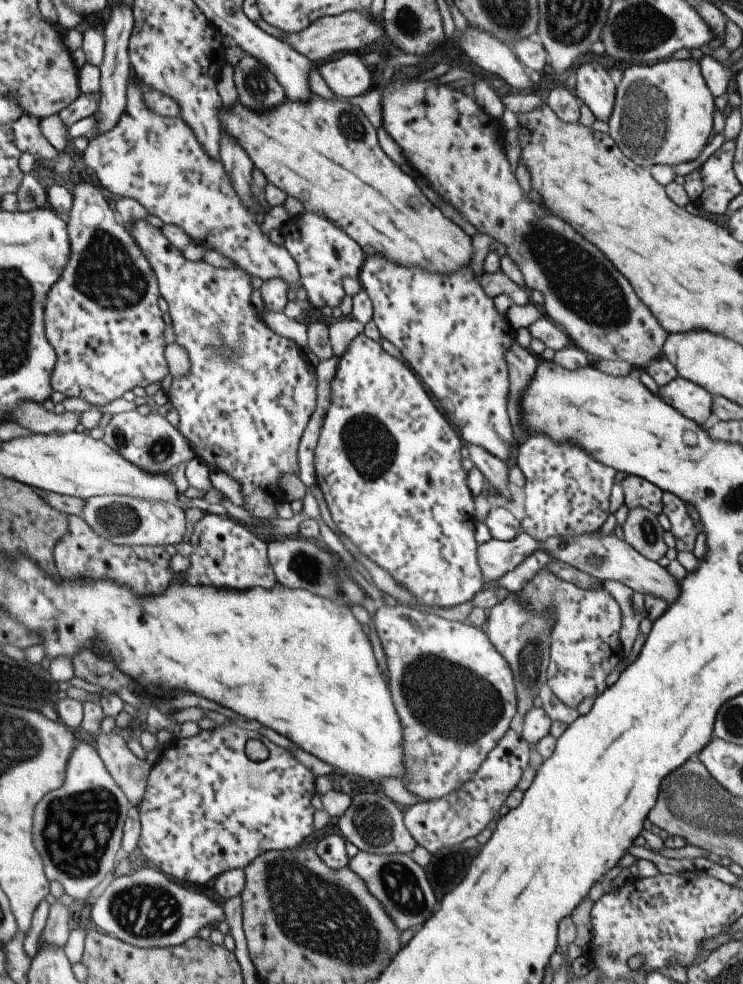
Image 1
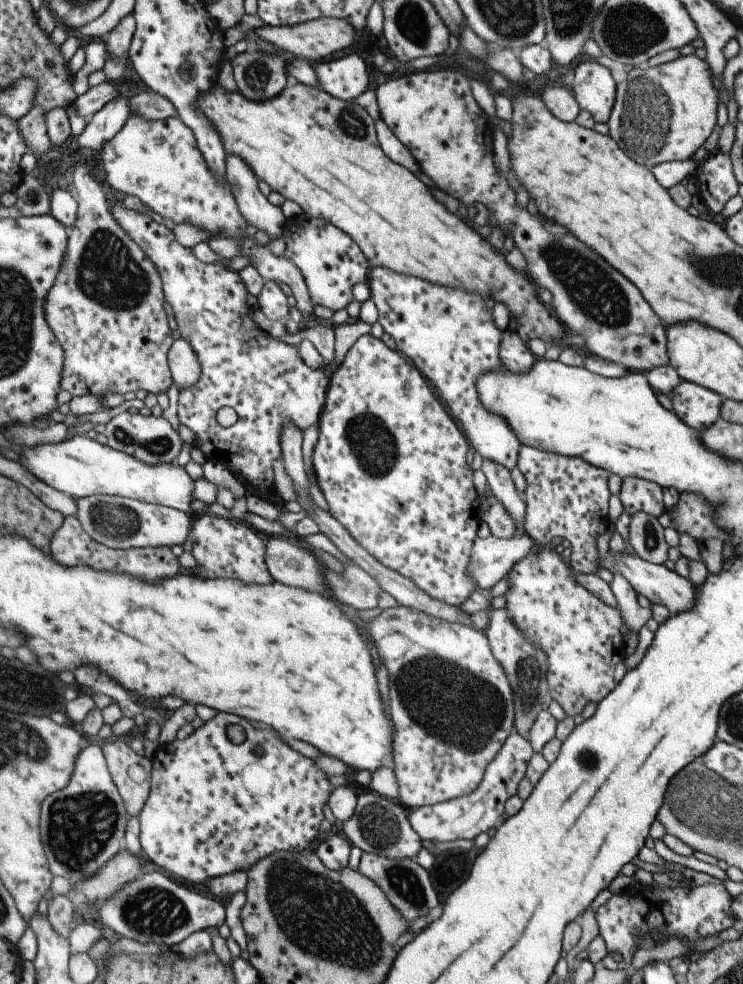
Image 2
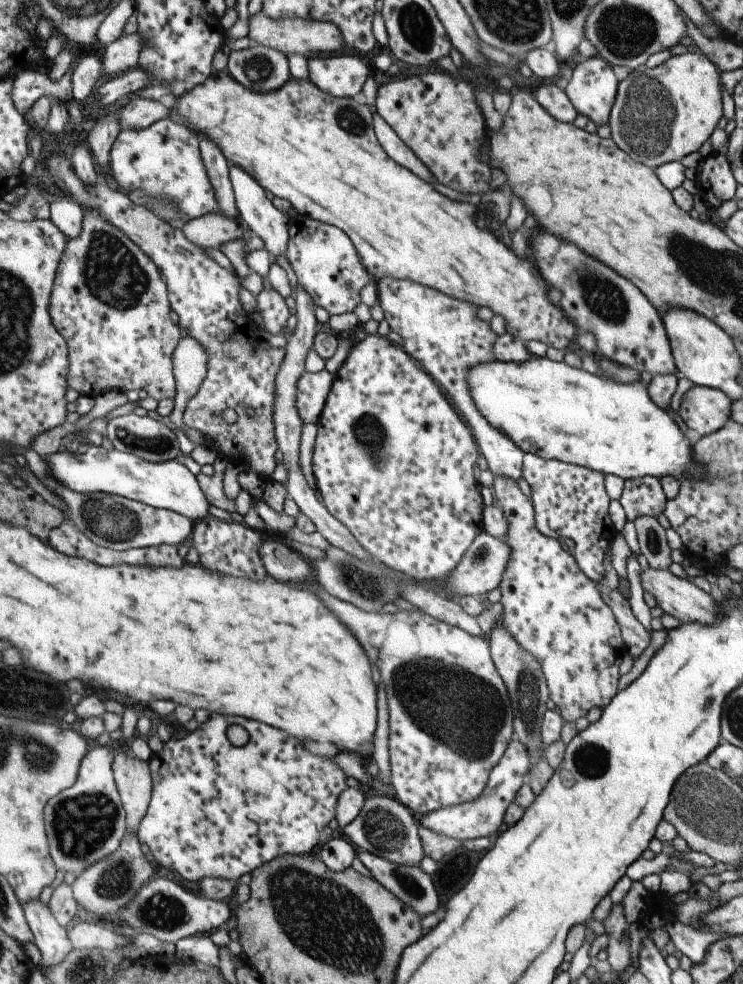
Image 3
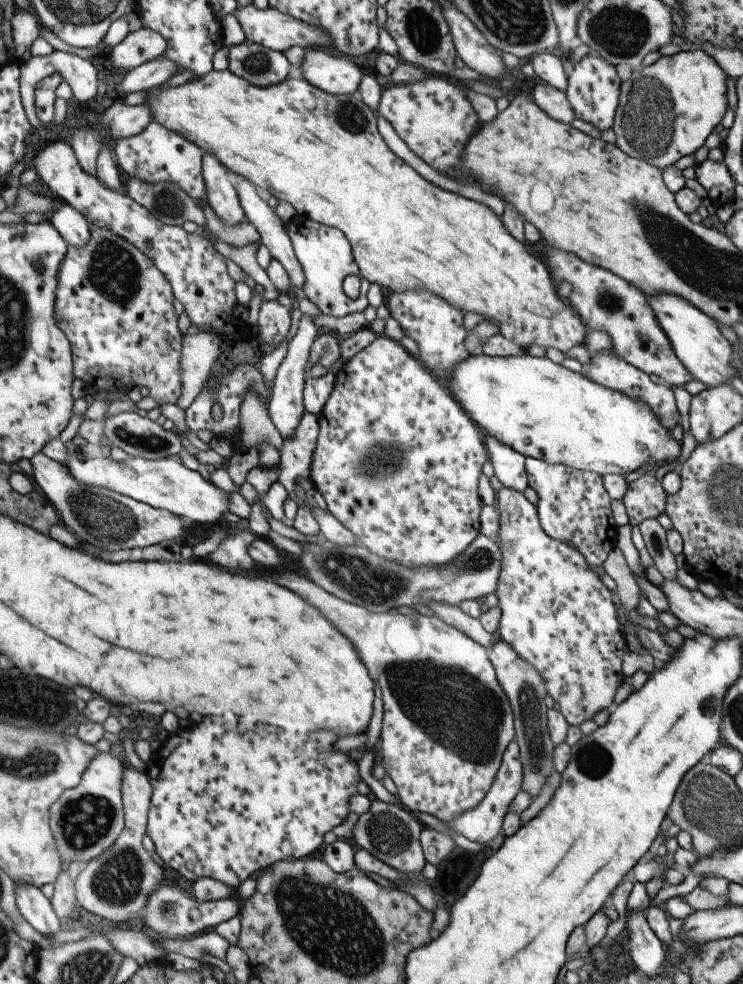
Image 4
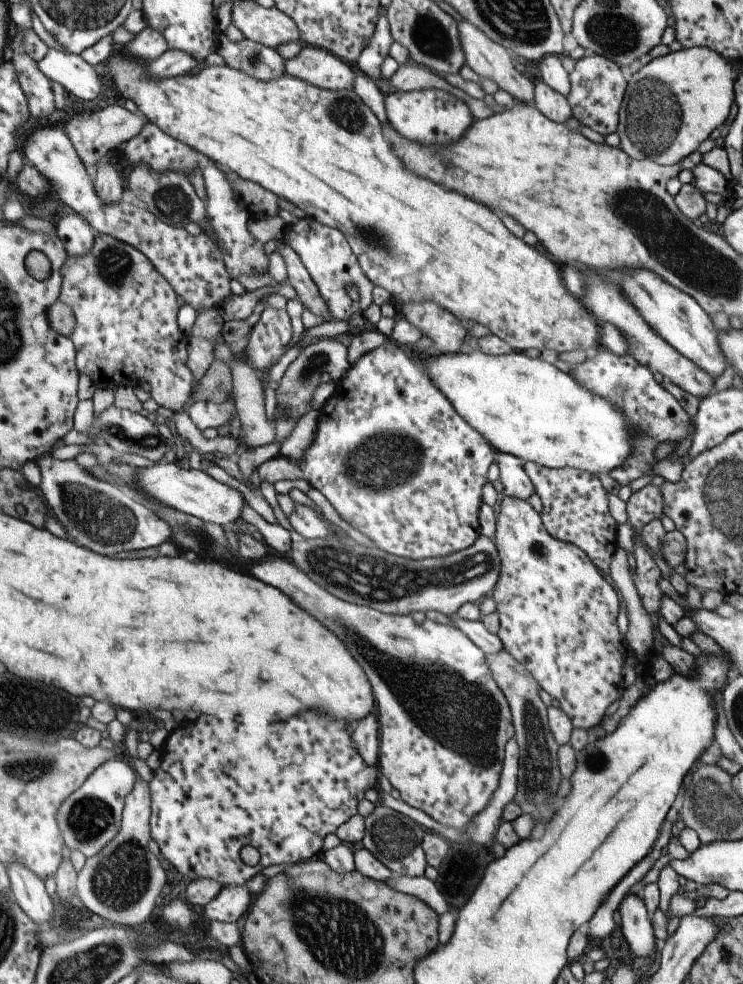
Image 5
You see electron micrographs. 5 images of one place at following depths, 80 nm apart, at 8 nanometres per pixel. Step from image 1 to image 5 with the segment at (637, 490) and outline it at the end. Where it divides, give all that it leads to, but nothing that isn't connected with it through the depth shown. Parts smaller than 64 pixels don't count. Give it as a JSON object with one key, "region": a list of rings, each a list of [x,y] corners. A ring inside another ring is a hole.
{"region":[[[645,485],[631,493],[626,502],[627,524],[638,532],[650,520],[662,518],[662,498],[658,487]]]}

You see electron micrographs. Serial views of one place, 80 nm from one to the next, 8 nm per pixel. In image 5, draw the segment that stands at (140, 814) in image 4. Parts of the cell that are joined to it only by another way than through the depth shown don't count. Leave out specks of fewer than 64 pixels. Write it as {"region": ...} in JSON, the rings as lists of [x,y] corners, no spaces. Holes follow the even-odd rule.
{"region":[[[136,778],[131,792],[124,798],[122,817],[117,834],[97,854],[87,857],[82,868],[76,872],[75,893],[87,910],[93,914],[103,917],[109,924],[120,926],[137,926],[151,919],[153,908],[159,904],[161,899],[161,888],[165,886],[167,878],[163,869],[157,861],[157,857],[147,849],[147,842],[150,838],[148,818],[150,817],[150,794],[148,784]]]}

